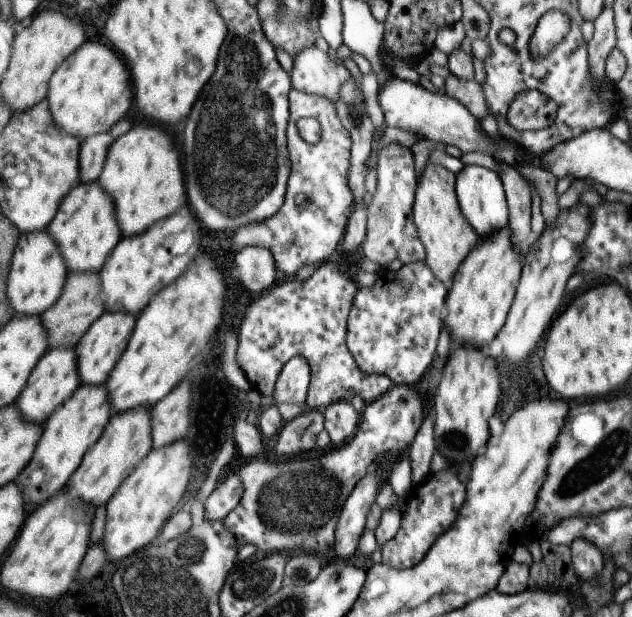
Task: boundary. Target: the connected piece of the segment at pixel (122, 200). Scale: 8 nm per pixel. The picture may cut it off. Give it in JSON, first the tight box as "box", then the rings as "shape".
{"box":[99,124,187,237],"shape":[[[137,124],[109,150],[99,182],[113,197],[118,221],[125,237],[149,230],[157,220],[175,214],[187,204],[185,174],[173,138],[155,124]]]}

